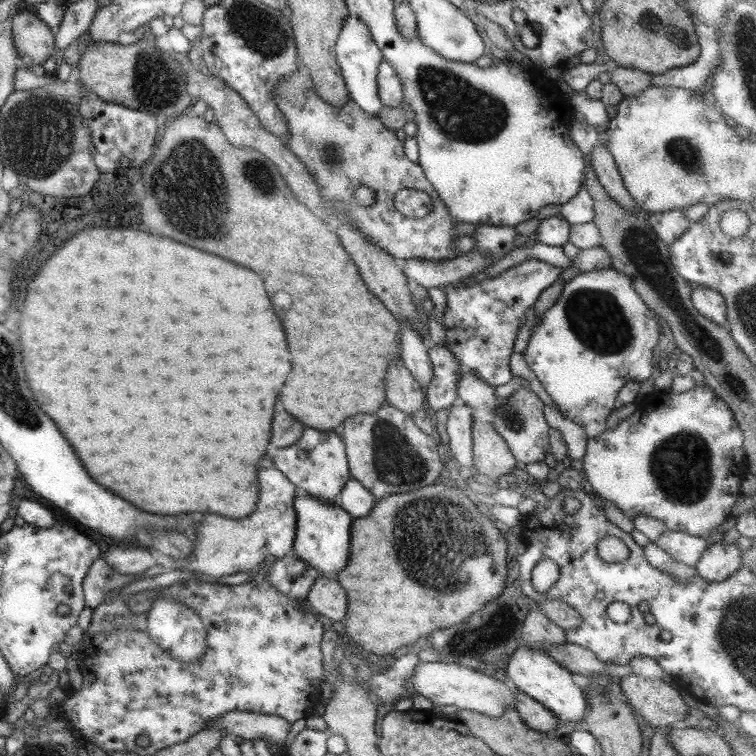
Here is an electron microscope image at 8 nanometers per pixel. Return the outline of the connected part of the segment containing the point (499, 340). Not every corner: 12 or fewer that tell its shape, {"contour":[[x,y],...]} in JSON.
{"contour":[[532,259],[441,286],[454,358],[493,387],[563,268]]}

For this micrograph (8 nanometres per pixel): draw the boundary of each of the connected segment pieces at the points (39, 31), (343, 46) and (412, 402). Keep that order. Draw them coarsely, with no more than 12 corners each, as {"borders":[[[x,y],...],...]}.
{"borders":[[[30,9],[11,26],[24,63],[54,56],[53,31]],[[355,14],[335,46],[349,98],[366,116],[383,108],[382,51]],[[392,359],[385,376],[387,402],[411,415],[427,396],[405,367]]]}

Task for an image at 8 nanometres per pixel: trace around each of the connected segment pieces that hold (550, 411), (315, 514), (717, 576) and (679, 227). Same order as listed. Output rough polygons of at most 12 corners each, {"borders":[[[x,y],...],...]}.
{"borders":[[[543,404],[548,426],[560,431],[571,459],[582,460],[589,436],[558,409]],[[301,492],[292,553],[318,574],[348,565],[353,516]],[[722,539],[706,547],[694,568],[710,583],[741,568],[737,543]],[[686,209],[650,213],[648,224],[668,246],[691,222]]]}

